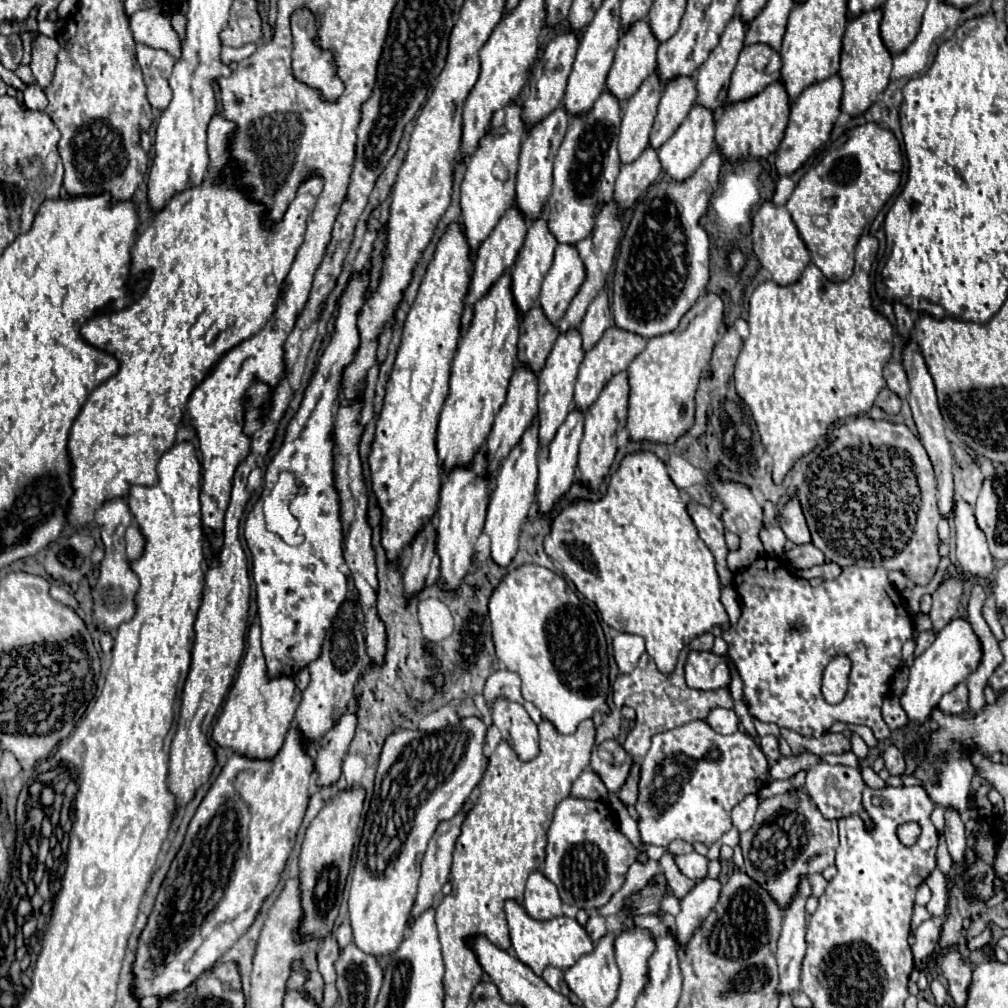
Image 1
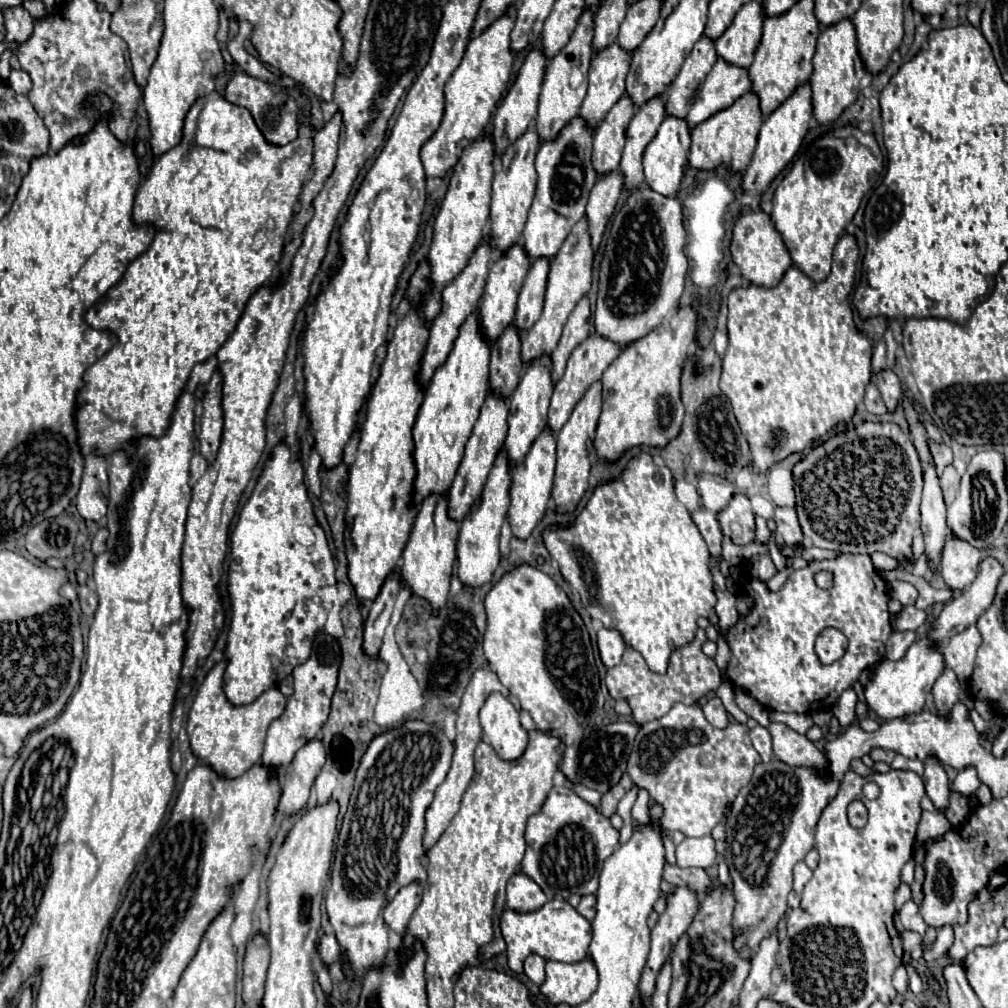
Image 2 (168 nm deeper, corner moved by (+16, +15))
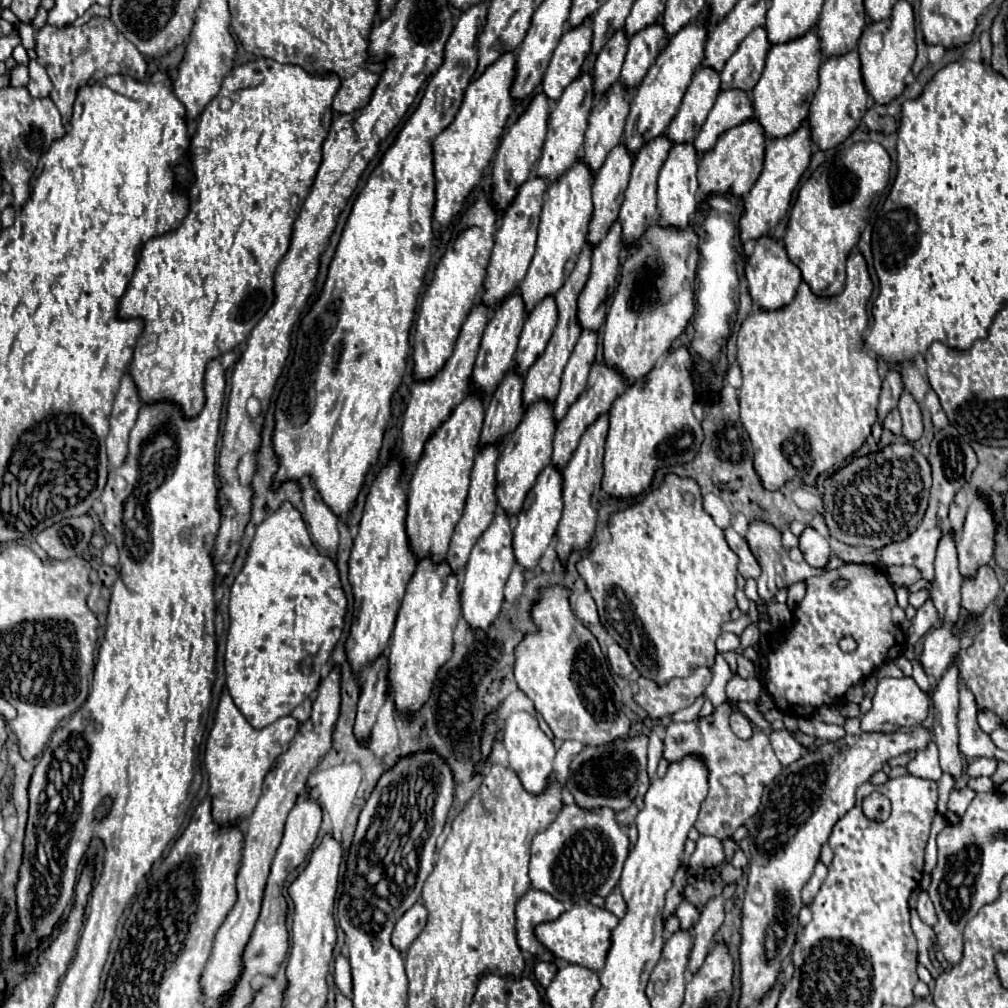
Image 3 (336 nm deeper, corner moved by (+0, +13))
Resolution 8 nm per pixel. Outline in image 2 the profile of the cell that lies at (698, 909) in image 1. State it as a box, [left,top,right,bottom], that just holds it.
[640,887,698,999]

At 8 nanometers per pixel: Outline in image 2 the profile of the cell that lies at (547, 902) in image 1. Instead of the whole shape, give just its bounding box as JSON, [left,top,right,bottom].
[506,871,546,913]

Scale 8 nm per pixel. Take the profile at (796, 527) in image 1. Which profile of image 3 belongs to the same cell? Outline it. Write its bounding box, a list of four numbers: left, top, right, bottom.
[800,527,830,569]

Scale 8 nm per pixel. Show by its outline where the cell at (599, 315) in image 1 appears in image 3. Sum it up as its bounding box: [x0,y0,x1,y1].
[552,331,596,423]

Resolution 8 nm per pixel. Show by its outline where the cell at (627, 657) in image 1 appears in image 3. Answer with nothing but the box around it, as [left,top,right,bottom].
[608,643,634,679]

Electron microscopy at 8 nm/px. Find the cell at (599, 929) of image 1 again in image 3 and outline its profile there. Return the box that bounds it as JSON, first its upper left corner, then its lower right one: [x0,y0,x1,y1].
[606,889,628,919]

